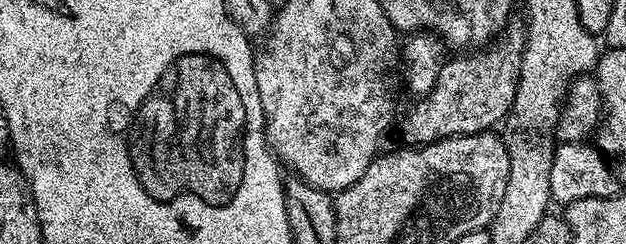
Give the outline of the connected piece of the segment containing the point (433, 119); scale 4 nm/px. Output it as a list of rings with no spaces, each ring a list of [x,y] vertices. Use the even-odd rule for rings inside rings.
[[[511,20],[506,23],[506,29],[497,39],[489,43],[488,48],[477,52],[466,52],[462,58],[443,61],[442,71],[432,88],[425,96],[419,97],[418,102],[406,115],[401,115],[403,143],[411,147],[429,146],[432,142],[439,142],[445,138],[458,138],[461,134],[484,134],[495,129],[494,125],[505,123],[510,109],[514,107],[516,88],[520,80],[520,64],[522,53],[526,47],[526,27],[521,21]]]

